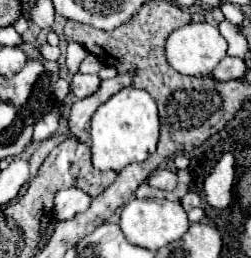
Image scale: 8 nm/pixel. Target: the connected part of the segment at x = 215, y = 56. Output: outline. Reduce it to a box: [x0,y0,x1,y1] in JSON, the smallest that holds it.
[165,22,227,76]

